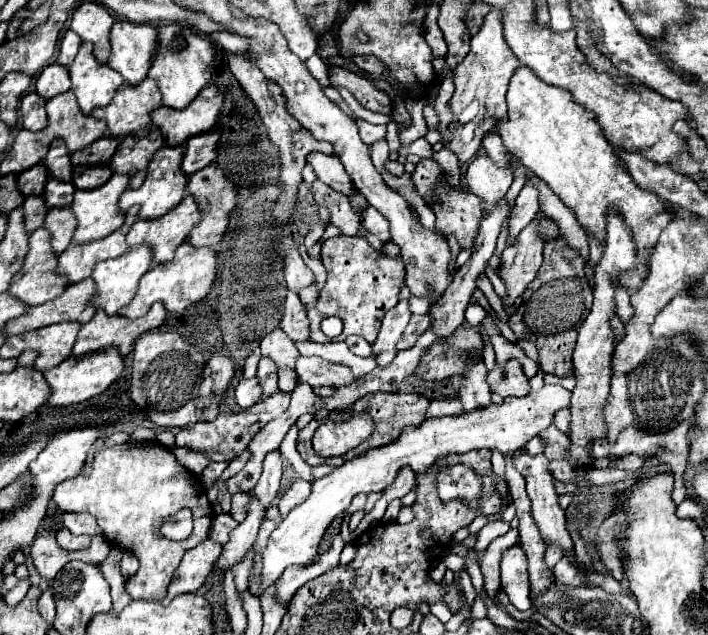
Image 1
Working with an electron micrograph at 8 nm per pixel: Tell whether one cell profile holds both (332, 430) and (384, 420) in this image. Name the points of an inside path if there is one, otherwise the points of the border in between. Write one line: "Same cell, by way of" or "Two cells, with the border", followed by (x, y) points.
Two cells, with the border (347, 456), (350, 450), (364, 443), (364, 440), (367, 440), (374, 431), (373, 418), (368, 413), (360, 414)

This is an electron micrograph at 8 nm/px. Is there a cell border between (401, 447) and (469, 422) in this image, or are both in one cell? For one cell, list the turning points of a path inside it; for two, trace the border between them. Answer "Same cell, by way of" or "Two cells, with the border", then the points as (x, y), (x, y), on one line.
Same cell, by way of (430, 431)

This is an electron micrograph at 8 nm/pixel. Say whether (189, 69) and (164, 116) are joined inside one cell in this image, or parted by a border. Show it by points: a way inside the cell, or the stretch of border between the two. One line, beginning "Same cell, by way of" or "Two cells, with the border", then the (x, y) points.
Two cells, with the border (162, 106), (172, 107), (173, 109), (186, 109), (189, 103), (192, 103), (193, 99), (207, 85), (213, 82)

